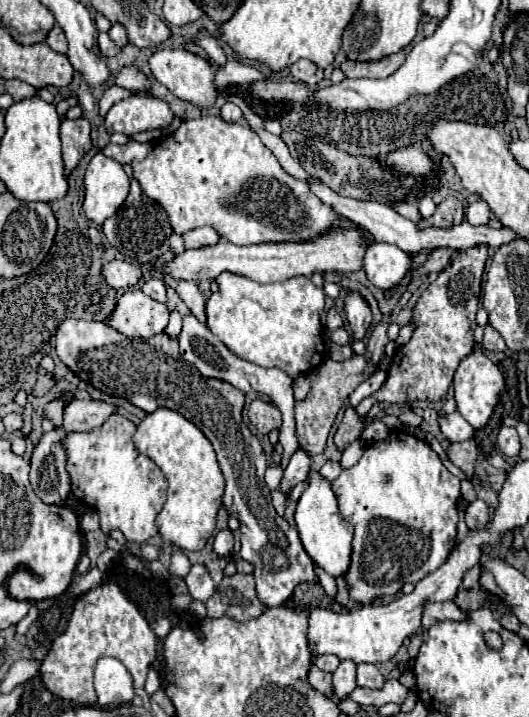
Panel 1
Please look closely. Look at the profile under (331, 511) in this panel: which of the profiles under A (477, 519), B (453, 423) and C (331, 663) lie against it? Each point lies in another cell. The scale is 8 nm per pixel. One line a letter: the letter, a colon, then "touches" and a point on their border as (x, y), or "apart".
A: apart
B: apart
C: apart

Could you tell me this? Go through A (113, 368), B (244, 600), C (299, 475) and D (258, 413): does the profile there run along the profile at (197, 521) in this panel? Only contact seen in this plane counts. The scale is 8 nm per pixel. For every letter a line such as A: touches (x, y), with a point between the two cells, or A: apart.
A: touches (205, 436)
B: apart
C: apart
D: apart

